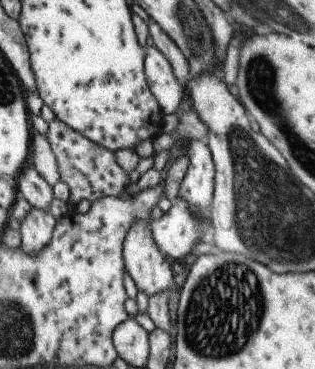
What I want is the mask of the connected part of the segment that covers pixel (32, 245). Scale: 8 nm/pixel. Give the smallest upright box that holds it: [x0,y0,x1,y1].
[20,208,57,254]

